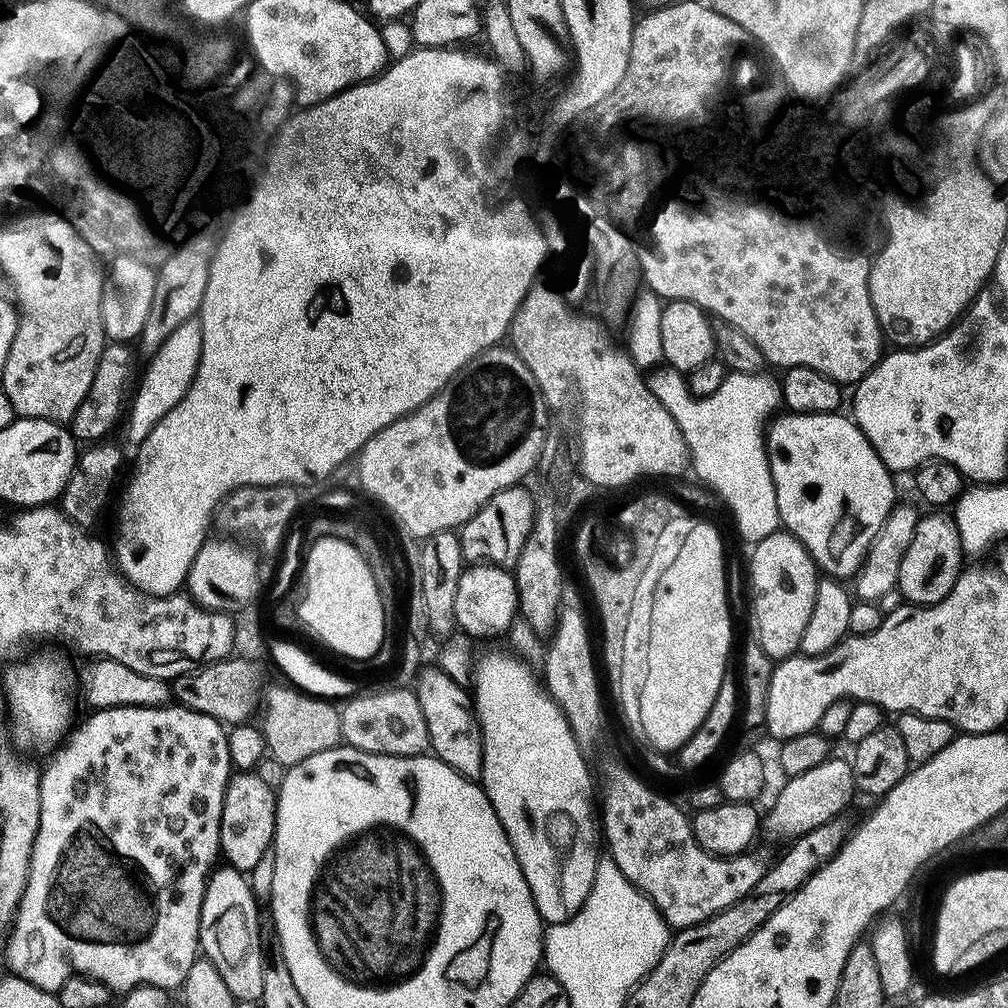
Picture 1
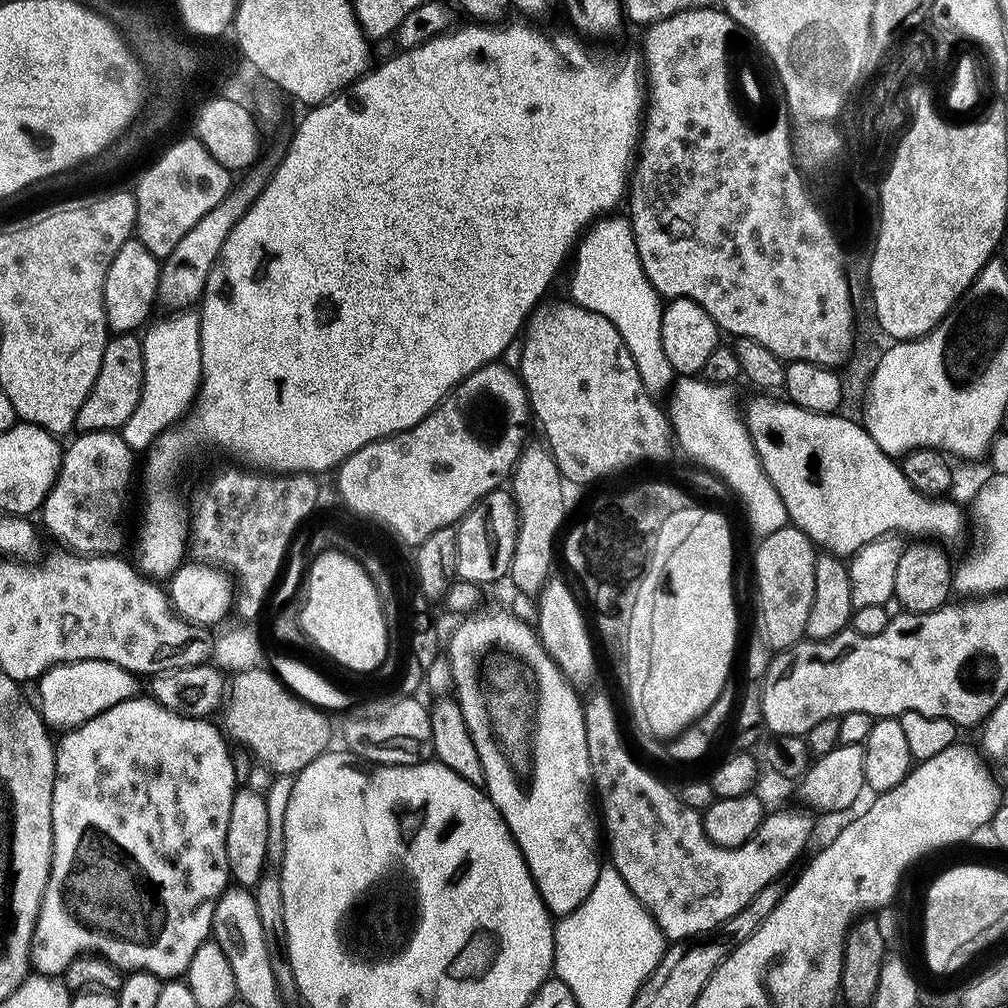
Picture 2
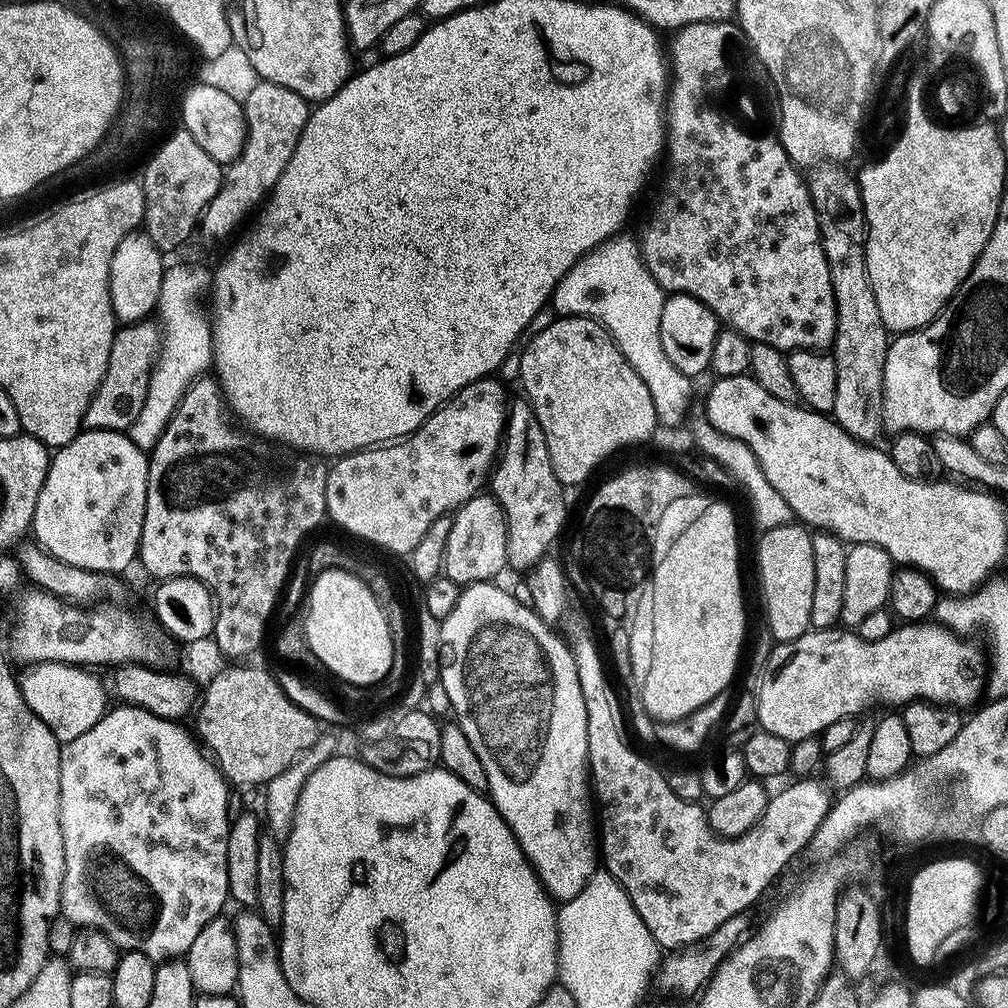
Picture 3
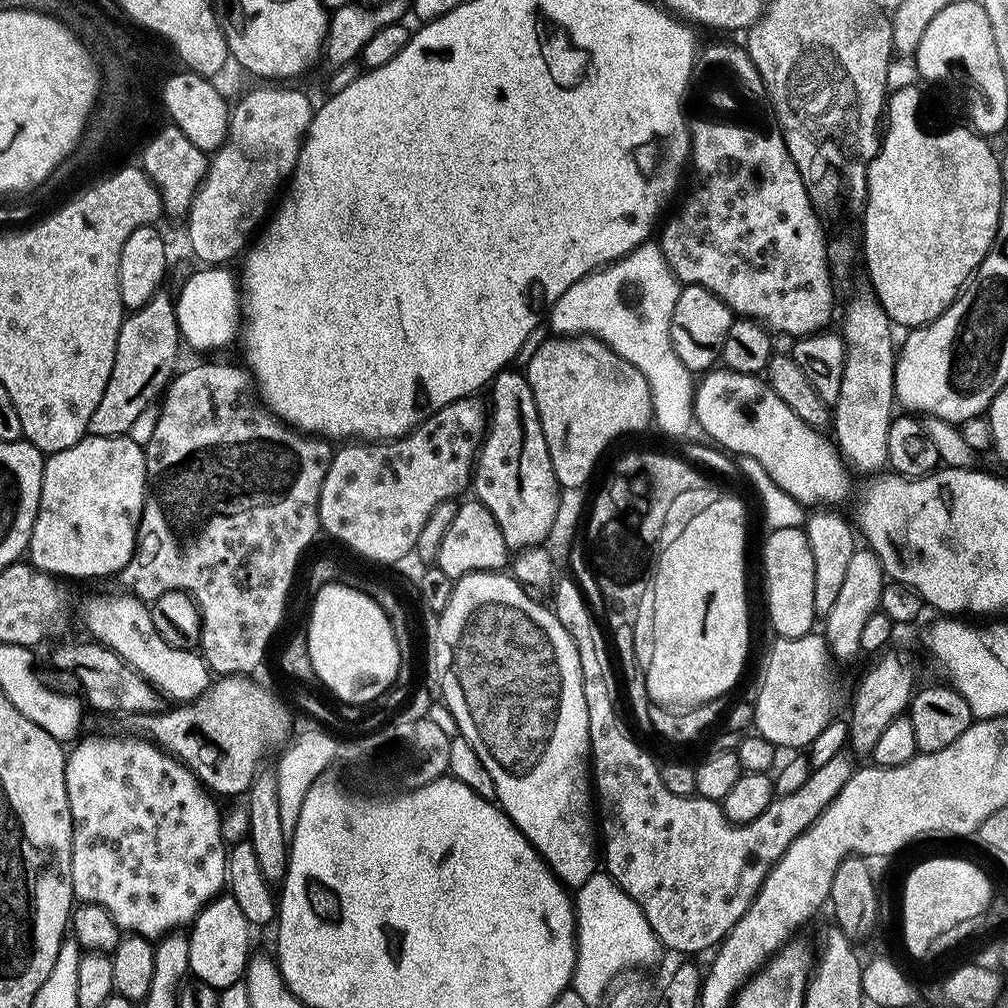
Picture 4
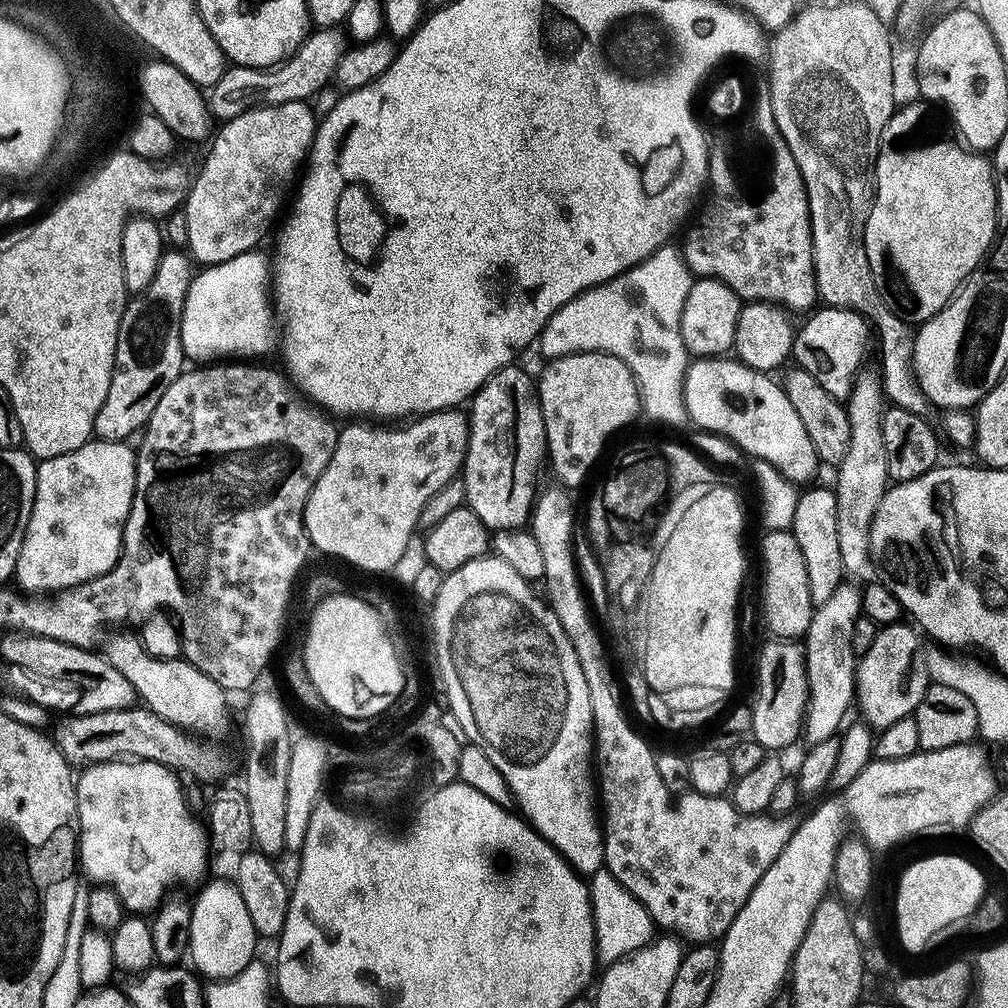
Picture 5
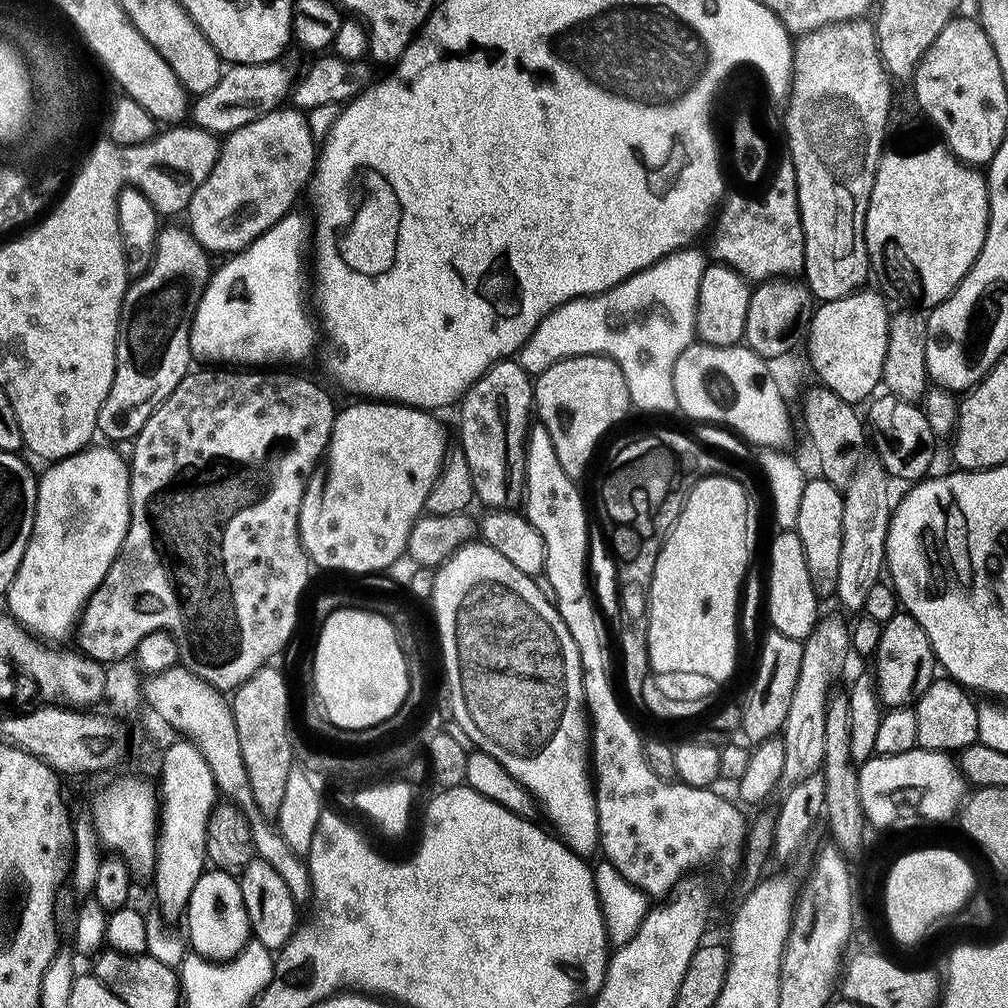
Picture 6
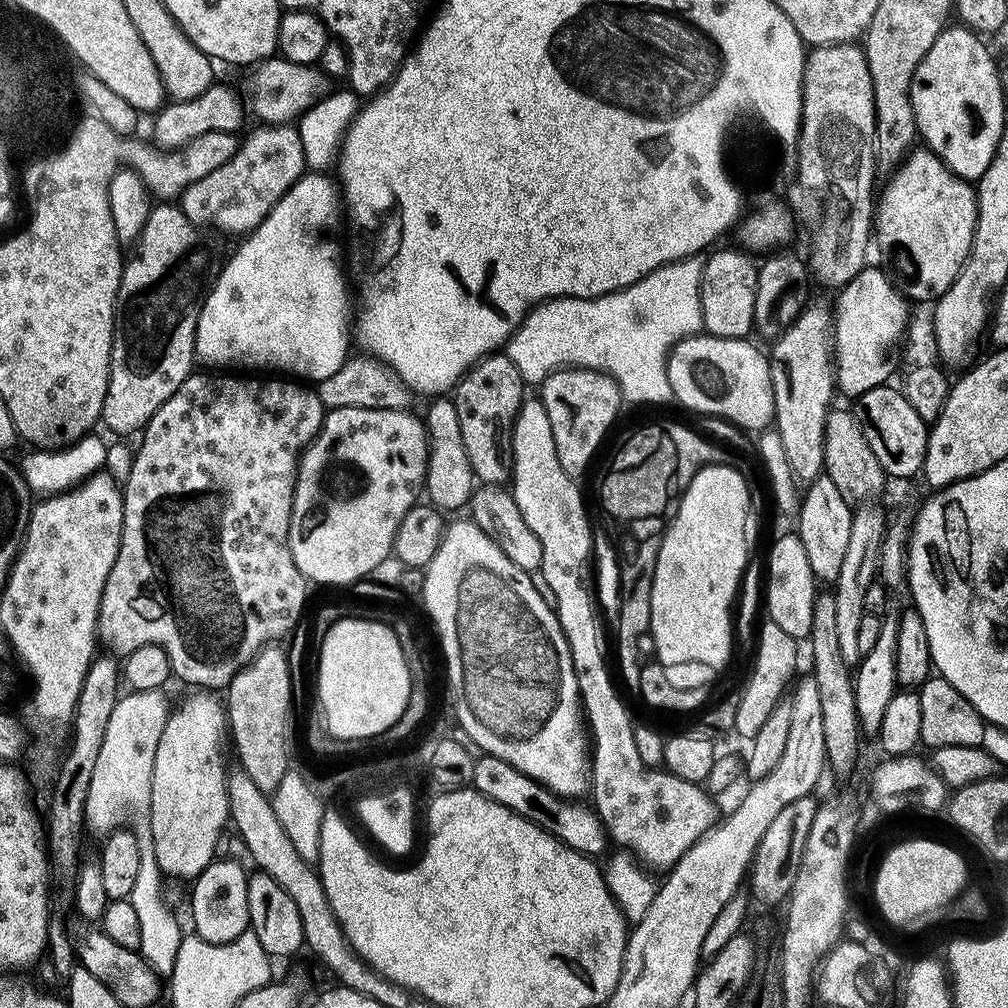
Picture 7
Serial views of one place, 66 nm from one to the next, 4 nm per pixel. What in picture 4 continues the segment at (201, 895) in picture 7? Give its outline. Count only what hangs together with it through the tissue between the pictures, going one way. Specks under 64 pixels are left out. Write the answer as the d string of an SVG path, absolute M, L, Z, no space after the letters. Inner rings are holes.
M221 894L215 900L211 900L192 921L187 933L190 946L189 973L217 990L241 983L245 972L248 971L250 959L248 943L251 942L252 936L248 931L248 920L242 914L242 910L238 910L238 902L234 902L230 894Z

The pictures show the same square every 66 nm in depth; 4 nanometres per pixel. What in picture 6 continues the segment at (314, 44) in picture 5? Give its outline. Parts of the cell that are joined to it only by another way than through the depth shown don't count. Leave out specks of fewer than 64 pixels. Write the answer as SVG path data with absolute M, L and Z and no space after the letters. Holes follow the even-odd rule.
M271 60L265 64L233 64L225 67L216 85L210 91L199 93L195 97L195 123L208 132L229 134L281 107L291 97L298 79L298 72L284 63Z

